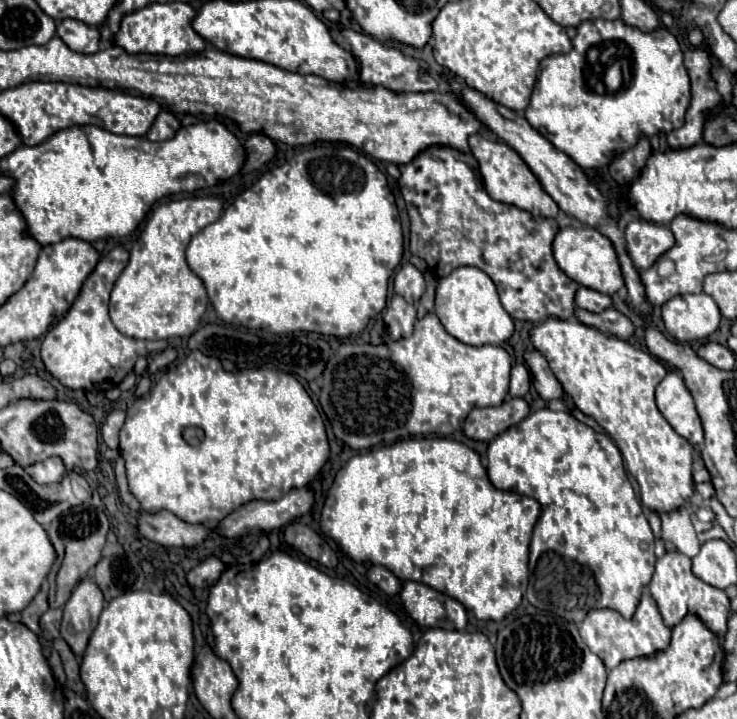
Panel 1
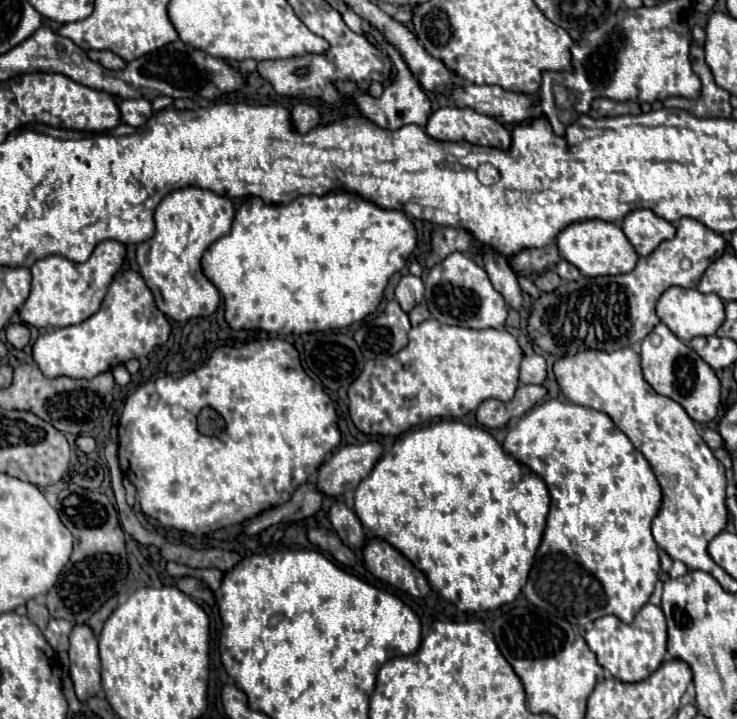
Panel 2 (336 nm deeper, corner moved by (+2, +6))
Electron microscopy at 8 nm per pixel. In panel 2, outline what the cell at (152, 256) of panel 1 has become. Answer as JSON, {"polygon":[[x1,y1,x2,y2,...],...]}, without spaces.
{"polygon":[[185,187,163,197,155,211,155,235,137,245,137,265,147,287,155,297,157,309,173,319,187,321,191,317,207,317,219,307,217,287,201,271,203,251,227,235,235,209,229,197,221,197,207,189]]}

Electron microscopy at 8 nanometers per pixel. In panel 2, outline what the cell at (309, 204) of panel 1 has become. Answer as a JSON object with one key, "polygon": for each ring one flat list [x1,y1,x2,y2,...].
{"polygon":[[329,191,321,197,317,195,307,195,307,197,299,197,295,201,291,201,289,205,267,205,263,199,253,201,251,205,243,205,239,207,239,211,235,213,233,219,233,227,229,235,219,237,213,245,209,245,209,249,205,251,201,265,203,265,203,273,205,277,219,289,223,303,225,303,225,321,229,323,231,329,263,329,267,333,309,333,309,331,327,331,327,329,341,329,341,327,349,327,351,323,357,323,361,319,365,319,367,315,371,315,383,297,383,289,387,287,389,277,399,271,407,257,411,255,411,251,415,249,417,243,417,235,415,235,415,227,413,223,407,219,407,215,403,215,403,211,395,211,395,209,381,209,377,205,373,205,371,201,365,201,361,197,357,197,355,193,349,191]]}

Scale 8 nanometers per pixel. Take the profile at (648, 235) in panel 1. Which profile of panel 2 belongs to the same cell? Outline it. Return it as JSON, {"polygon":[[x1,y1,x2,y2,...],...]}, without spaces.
{"polygon":[[649,209,631,211,623,219,621,229,627,235,627,239,631,241,631,245,635,247,637,255,641,255,641,257,647,257,661,241,675,237,675,227,669,221,657,217]]}

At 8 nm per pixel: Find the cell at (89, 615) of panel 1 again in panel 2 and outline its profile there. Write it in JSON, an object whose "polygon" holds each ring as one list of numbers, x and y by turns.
{"polygon":[[75,623,69,643,71,679,79,701,85,701,89,695,95,695,101,689,97,637,87,623]]}

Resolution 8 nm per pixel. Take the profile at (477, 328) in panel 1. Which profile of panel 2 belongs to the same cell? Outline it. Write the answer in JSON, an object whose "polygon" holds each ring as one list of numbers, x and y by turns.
{"polygon":[[451,253,439,265,435,265,425,281,425,301,429,313,447,325,459,325,469,329,503,329,507,319,507,305,503,297,493,289,485,269,477,265,465,253]]}

